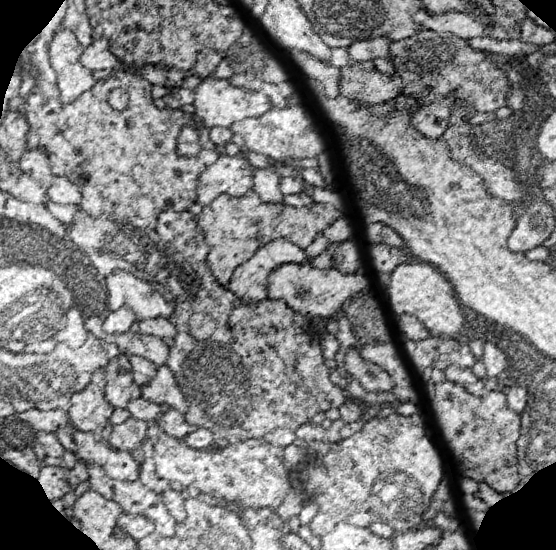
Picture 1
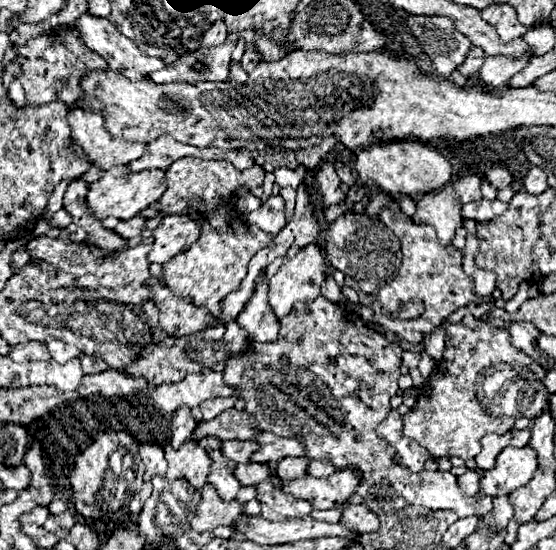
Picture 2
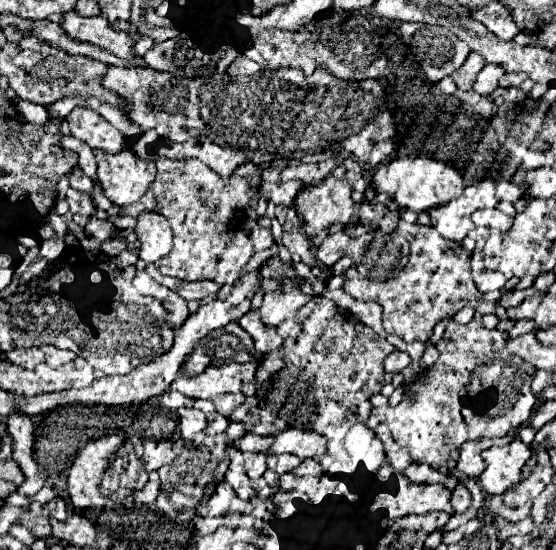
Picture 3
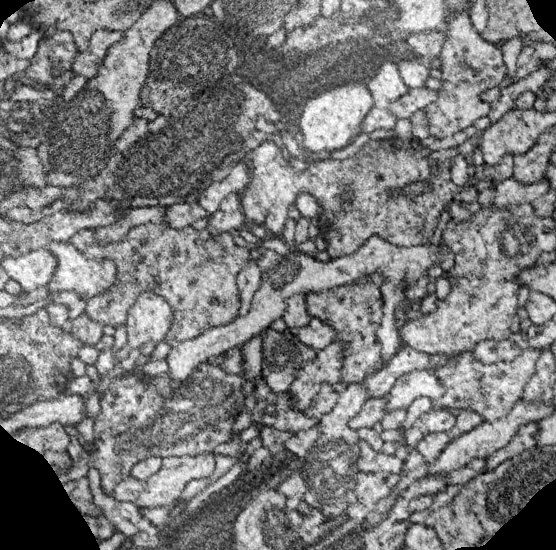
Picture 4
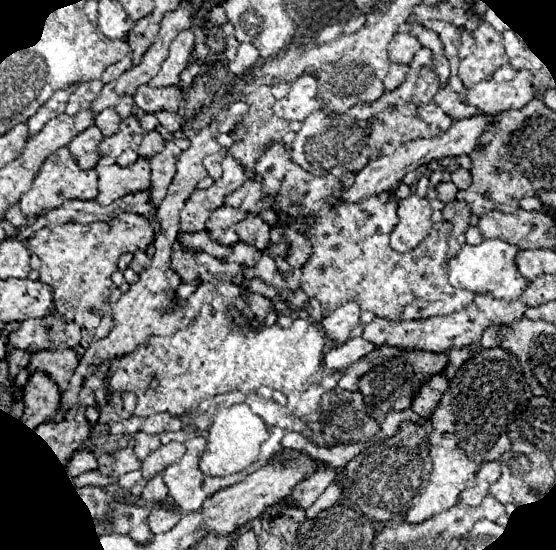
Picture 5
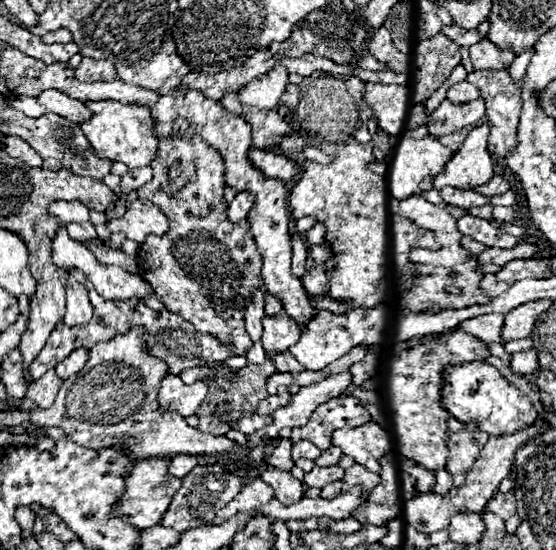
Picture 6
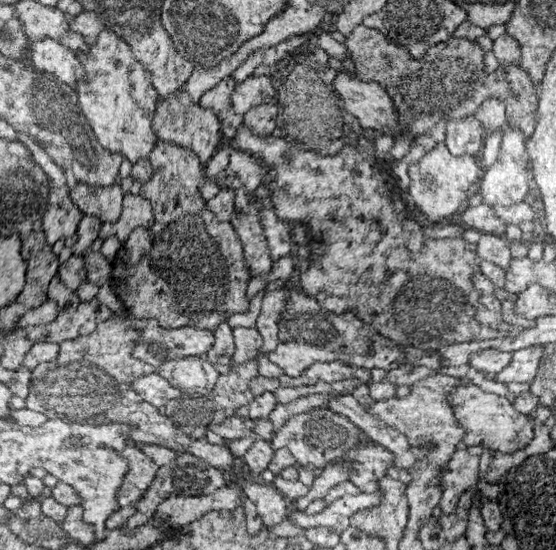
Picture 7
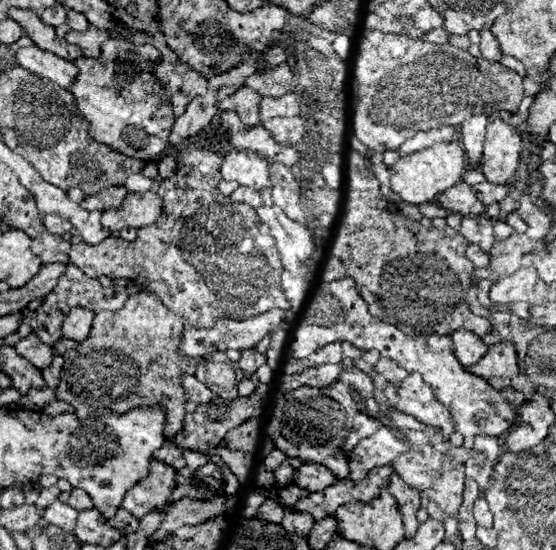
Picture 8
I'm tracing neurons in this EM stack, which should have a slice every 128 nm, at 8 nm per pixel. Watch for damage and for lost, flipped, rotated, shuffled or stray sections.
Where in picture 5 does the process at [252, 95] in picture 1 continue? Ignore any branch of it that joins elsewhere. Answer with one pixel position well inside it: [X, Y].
[489, 266]

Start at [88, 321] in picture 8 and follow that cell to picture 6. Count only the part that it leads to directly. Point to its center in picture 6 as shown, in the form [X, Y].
[71, 366]

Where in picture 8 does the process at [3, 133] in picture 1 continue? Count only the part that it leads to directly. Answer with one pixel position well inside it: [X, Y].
[32, 349]

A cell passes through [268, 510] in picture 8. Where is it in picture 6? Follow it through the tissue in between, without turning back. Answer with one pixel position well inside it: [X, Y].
[295, 527]

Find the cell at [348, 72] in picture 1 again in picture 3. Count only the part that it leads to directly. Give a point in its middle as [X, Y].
[241, 67]

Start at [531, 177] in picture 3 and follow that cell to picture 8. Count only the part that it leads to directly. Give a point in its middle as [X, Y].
[405, 85]

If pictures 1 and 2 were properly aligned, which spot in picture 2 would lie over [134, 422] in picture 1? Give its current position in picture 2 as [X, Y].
[258, 492]

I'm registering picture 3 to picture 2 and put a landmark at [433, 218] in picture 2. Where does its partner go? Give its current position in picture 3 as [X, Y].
[445, 225]

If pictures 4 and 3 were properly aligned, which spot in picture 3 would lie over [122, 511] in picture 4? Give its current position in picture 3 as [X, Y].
[11, 368]

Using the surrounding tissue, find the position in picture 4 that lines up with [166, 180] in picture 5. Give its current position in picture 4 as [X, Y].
[382, 380]

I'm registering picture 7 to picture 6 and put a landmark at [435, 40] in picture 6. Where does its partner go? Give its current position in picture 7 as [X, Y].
[458, 42]

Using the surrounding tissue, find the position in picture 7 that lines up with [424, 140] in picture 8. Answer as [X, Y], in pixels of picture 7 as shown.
[443, 143]

